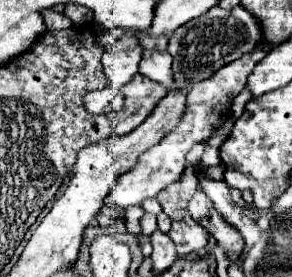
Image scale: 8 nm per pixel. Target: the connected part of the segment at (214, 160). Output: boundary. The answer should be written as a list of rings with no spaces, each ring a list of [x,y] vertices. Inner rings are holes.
[[[205,146],[205,152],[201,156],[201,166],[199,168],[207,168],[207,166],[219,166],[221,158],[219,158],[219,148],[213,146]]]

